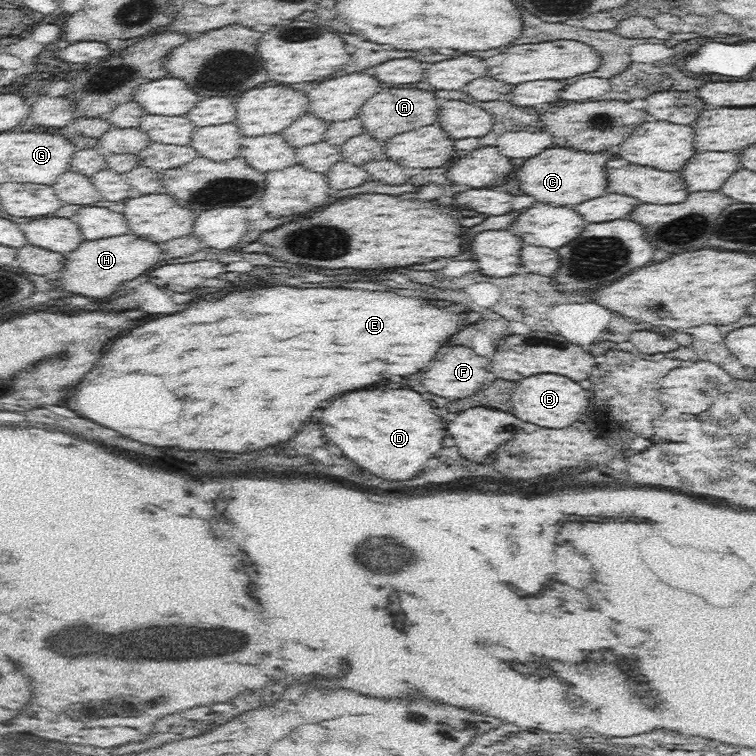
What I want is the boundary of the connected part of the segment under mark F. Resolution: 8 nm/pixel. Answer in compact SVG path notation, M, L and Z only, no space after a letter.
M454 346L452 352L424 372L422 382L428 392L444 396L450 402L466 398L482 390L488 382L486 373L490 371L489 362L471 347Z

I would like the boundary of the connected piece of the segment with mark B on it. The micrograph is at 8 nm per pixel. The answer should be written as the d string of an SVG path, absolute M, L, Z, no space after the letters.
M540 373L518 381L513 390L512 413L522 422L531 422L544 428L566 428L576 422L592 401L588 390L580 387L575 380L554 373Z

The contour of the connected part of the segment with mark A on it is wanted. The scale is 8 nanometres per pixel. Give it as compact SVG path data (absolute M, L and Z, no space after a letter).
M414 86L392 87L377 92L372 98L369 98L362 105L358 118L362 121L364 133L385 142L394 135L436 123L440 116L440 101L430 91Z

